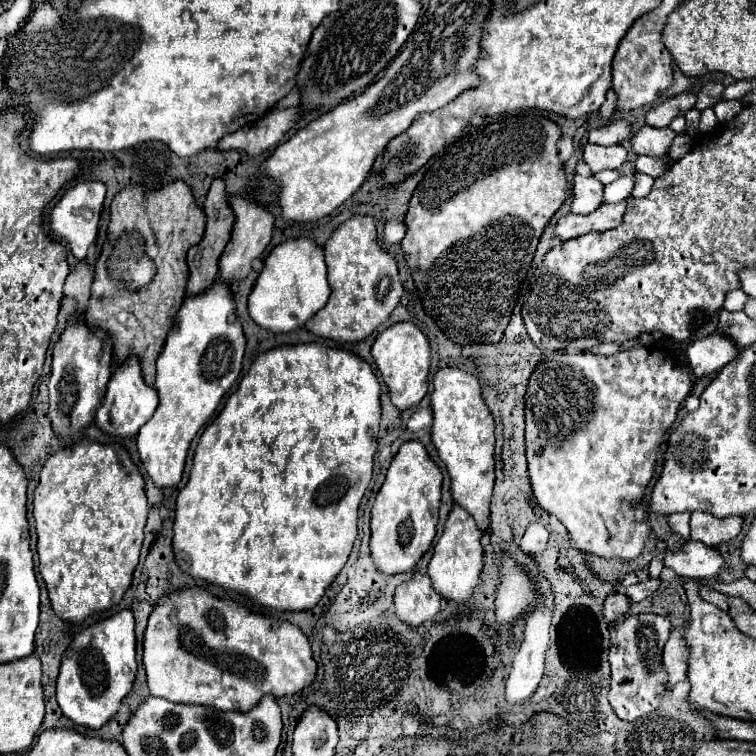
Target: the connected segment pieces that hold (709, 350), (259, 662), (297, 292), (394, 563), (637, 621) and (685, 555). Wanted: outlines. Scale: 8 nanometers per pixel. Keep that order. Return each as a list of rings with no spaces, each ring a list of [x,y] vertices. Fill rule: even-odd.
[[[719,332],[705,336],[687,346],[687,362],[695,378],[721,370],[725,364],[739,356],[737,344]]]
[[[199,586],[171,592],[155,602],[143,638],[143,666],[151,696],[171,702],[207,704],[231,712],[251,710],[267,692],[273,692],[277,698],[295,694],[311,684],[317,674],[311,644],[295,624],[277,622],[277,626],[273,626],[271,616],[251,612],[233,598],[215,598],[209,590]]]
[[[289,238],[269,252],[249,294],[249,314],[261,328],[271,332],[291,332],[305,326],[305,322],[327,304],[329,294],[325,250],[317,246],[313,238]]]
[[[419,440],[405,442],[393,456],[387,478],[371,508],[371,558],[385,574],[411,570],[429,550],[439,518],[443,474]]]
[[[659,614],[627,616],[611,630],[611,688],[607,700],[621,720],[633,722],[639,716],[655,712],[661,706],[661,698],[667,692],[667,670],[663,666],[661,654],[669,638],[669,632],[671,620]]]
[[[689,540],[679,552],[665,554],[665,566],[671,568],[677,576],[691,580],[707,580],[719,576],[725,560],[717,552],[717,548],[709,548],[705,544]]]

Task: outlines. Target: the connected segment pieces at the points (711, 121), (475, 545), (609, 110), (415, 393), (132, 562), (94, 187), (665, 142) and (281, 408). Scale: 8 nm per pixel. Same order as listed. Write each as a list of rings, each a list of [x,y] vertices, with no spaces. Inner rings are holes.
[[[711,108],[703,110],[703,112],[701,112],[701,132],[703,132],[703,134],[705,134],[705,132],[711,132],[715,126],[717,126],[715,112],[713,112]]]
[[[455,504],[449,512],[443,536],[435,544],[435,550],[429,562],[429,576],[433,580],[433,586],[443,598],[453,602],[467,602],[471,598],[471,592],[479,584],[479,574],[483,570],[485,550],[483,550],[481,538],[483,538],[483,532],[469,516],[469,512]]]
[[[609,90],[609,92],[607,92],[607,100],[605,100],[603,106],[599,108],[599,114],[603,116],[603,122],[609,122],[609,118],[613,118],[615,106],[617,106],[617,94],[615,94],[613,90]]]
[[[397,322],[377,336],[377,340],[371,346],[371,354],[377,362],[377,368],[381,370],[383,382],[389,386],[391,402],[399,410],[417,406],[427,394],[427,388],[429,388],[427,378],[429,378],[429,366],[431,366],[431,346],[423,330],[413,322]]]
[[[79,440],[51,454],[35,488],[39,572],[59,618],[81,622],[123,598],[139,562],[147,522],[145,480],[123,444]]]
[[[83,180],[83,182],[77,182],[71,190],[67,190],[65,196],[61,198],[61,202],[53,208],[51,228],[53,228],[55,236],[63,238],[71,246],[73,256],[79,260],[87,258],[89,246],[97,240],[103,200],[105,200],[105,184],[97,182],[97,180]]]
[[[645,126],[645,128],[641,128],[633,134],[631,144],[633,144],[633,150],[637,154],[663,158],[663,156],[669,154],[673,138],[675,138],[675,132],[671,128],[661,128],[659,130],[659,128]]]
[[[307,342],[297,346],[271,348],[261,356],[257,356],[249,372],[243,376],[239,388],[225,402],[221,414],[203,430],[197,442],[191,478],[181,488],[177,496],[177,508],[175,508],[173,552],[177,564],[191,576],[217,584],[225,590],[247,594],[249,598],[253,598],[257,604],[265,608],[273,608],[281,612],[313,608],[321,600],[329,584],[333,584],[341,568],[345,566],[353,542],[357,538],[357,510],[367,490],[367,484],[371,482],[373,476],[373,456],[377,450],[377,426],[381,420],[379,398],[381,398],[381,384],[375,372],[365,360],[361,360],[349,350],[331,348],[319,342]]]

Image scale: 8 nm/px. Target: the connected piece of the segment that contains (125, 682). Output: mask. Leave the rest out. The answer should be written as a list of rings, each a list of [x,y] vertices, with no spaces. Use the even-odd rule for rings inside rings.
[[[125,608],[75,634],[63,654],[57,676],[57,702],[63,714],[75,724],[101,728],[119,710],[123,696],[131,690],[135,672],[135,620],[131,610]]]

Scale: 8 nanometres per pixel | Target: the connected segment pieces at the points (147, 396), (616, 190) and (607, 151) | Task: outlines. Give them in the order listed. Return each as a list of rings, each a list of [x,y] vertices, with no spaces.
[[[131,356],[111,374],[111,380],[107,384],[107,392],[103,396],[103,402],[97,410],[95,420],[103,432],[113,434],[113,436],[121,436],[121,438],[131,438],[153,416],[157,404],[159,404],[157,390],[153,386],[145,384],[143,374],[141,374],[141,364],[135,356]]]
[[[623,174],[619,180],[605,186],[603,198],[605,198],[605,202],[619,202],[619,200],[625,200],[627,196],[631,196],[633,188],[635,188],[635,176]]]
[[[587,144],[583,150],[583,160],[589,164],[591,172],[597,174],[599,170],[607,168],[621,168],[627,160],[627,150],[623,146],[597,146],[597,144]]]

